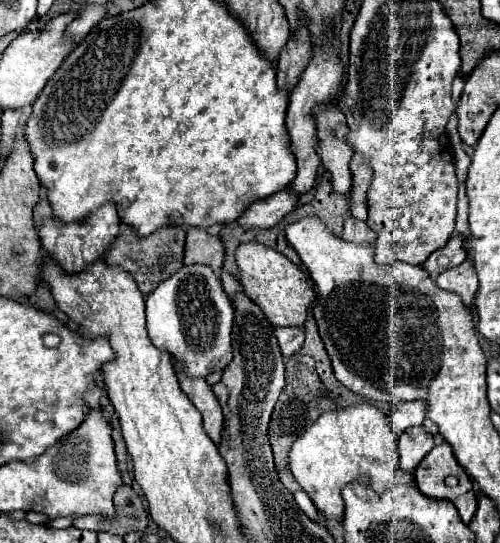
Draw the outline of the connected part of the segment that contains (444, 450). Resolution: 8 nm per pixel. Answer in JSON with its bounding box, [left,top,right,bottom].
[414,444,476,524]

